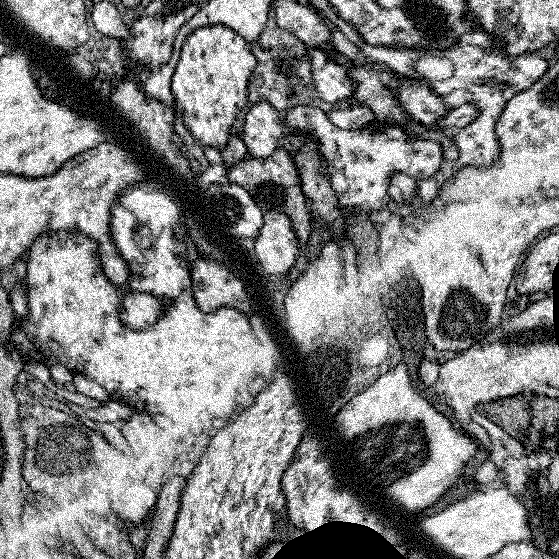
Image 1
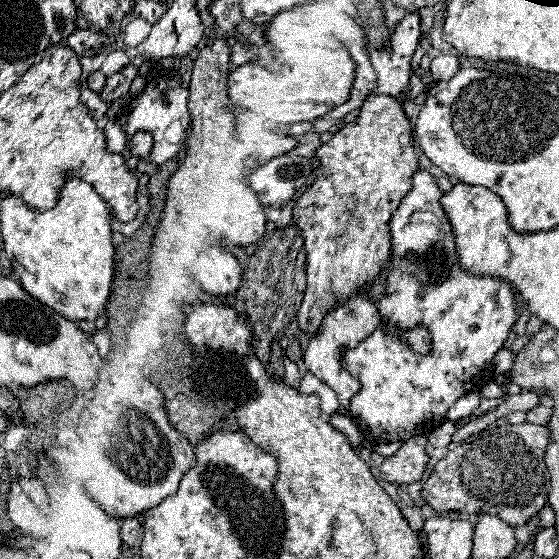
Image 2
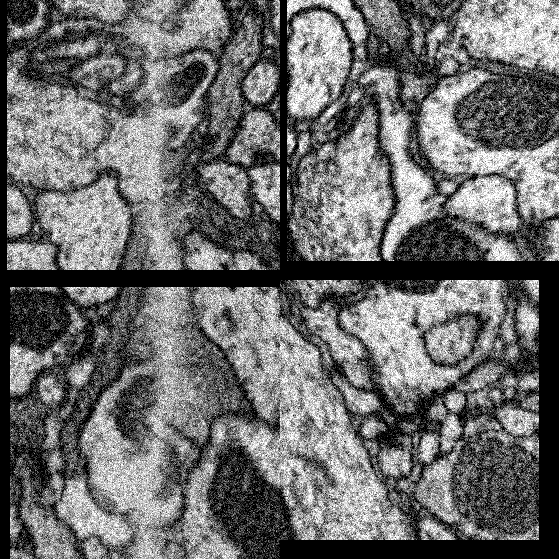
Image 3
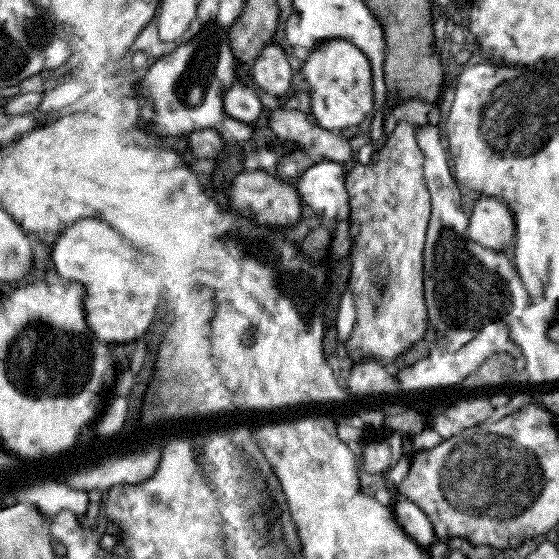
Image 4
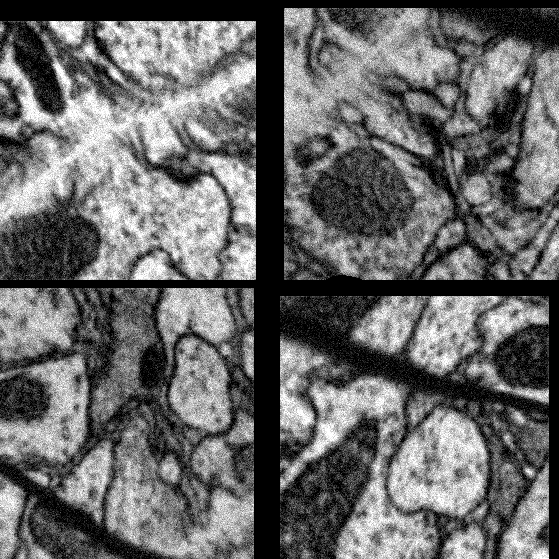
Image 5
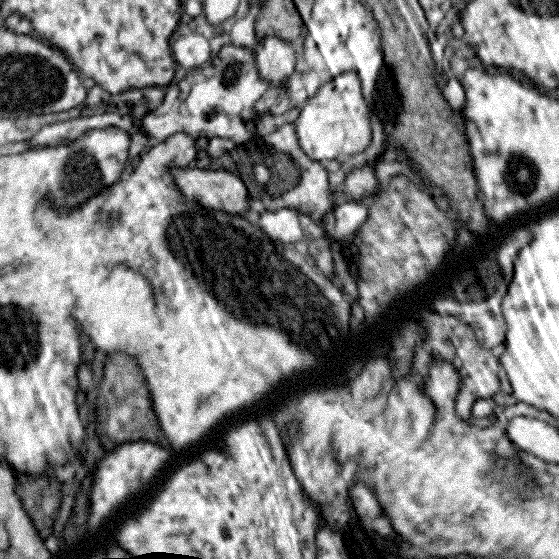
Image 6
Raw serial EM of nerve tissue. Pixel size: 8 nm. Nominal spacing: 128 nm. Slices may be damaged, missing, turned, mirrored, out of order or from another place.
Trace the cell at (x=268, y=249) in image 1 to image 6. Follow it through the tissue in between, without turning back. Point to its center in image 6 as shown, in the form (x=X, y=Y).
(x=220, y=189)

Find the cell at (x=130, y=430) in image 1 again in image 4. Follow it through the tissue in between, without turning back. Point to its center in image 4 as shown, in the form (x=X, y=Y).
(x=376, y=454)

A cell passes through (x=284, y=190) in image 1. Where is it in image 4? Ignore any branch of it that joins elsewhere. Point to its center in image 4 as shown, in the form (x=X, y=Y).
(x=315, y=144)

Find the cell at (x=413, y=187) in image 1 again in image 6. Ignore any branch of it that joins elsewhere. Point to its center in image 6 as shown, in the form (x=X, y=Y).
(x=216, y=147)

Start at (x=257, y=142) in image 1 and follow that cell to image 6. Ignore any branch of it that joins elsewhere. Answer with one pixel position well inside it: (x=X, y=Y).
(x=274, y=61)

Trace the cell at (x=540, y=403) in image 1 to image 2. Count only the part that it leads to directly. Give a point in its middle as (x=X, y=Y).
(x=0, y=400)

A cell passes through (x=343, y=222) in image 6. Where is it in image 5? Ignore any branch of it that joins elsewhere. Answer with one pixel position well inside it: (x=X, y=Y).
(x=171, y=471)

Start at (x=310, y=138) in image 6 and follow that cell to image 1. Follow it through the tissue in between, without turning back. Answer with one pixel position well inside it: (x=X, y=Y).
(x=210, y=86)

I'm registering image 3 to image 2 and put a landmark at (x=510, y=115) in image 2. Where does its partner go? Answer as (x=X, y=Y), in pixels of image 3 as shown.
(x=524, y=109)

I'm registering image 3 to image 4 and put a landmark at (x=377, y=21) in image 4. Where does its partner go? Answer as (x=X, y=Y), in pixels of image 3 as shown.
(x=358, y=3)

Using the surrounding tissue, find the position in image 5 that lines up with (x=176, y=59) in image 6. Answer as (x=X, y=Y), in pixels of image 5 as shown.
(x=81, y=34)

